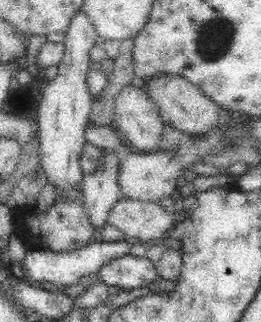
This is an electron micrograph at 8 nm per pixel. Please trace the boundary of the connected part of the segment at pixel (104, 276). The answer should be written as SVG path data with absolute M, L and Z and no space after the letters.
M128 254L106 262L101 266L98 277L108 286L119 286L121 290L130 290L151 286L159 275L154 263L147 256Z

